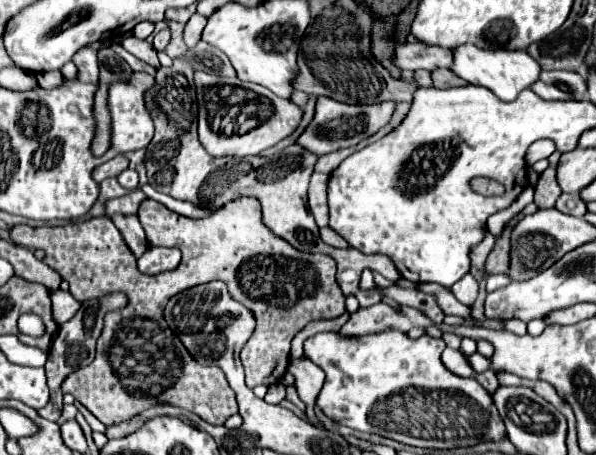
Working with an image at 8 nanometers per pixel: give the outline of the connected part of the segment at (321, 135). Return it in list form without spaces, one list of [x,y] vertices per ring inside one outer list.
[[[317,97],[315,103],[315,115],[309,127],[299,135],[297,145],[303,145],[313,155],[325,155],[343,147],[357,145],[359,141],[367,139],[375,131],[379,131],[387,121],[391,119],[391,113],[395,109],[395,103],[379,103],[379,105],[345,105],[329,97]]]

